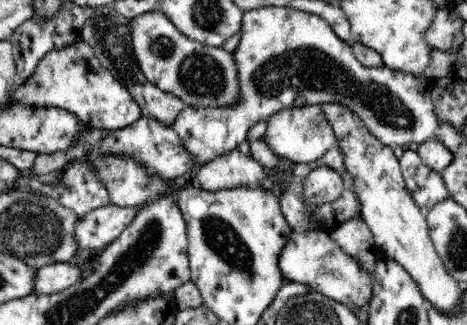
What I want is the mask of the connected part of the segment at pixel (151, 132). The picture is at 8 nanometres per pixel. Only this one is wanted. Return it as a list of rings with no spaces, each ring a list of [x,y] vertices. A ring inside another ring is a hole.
[[[152,116],[140,118],[132,126],[106,134],[100,142],[99,151],[106,154],[130,154],[138,158],[142,166],[146,166],[153,175],[168,180],[182,181],[189,178],[190,172],[194,171],[193,167],[196,165],[194,156],[182,146],[173,125],[164,124]]]

